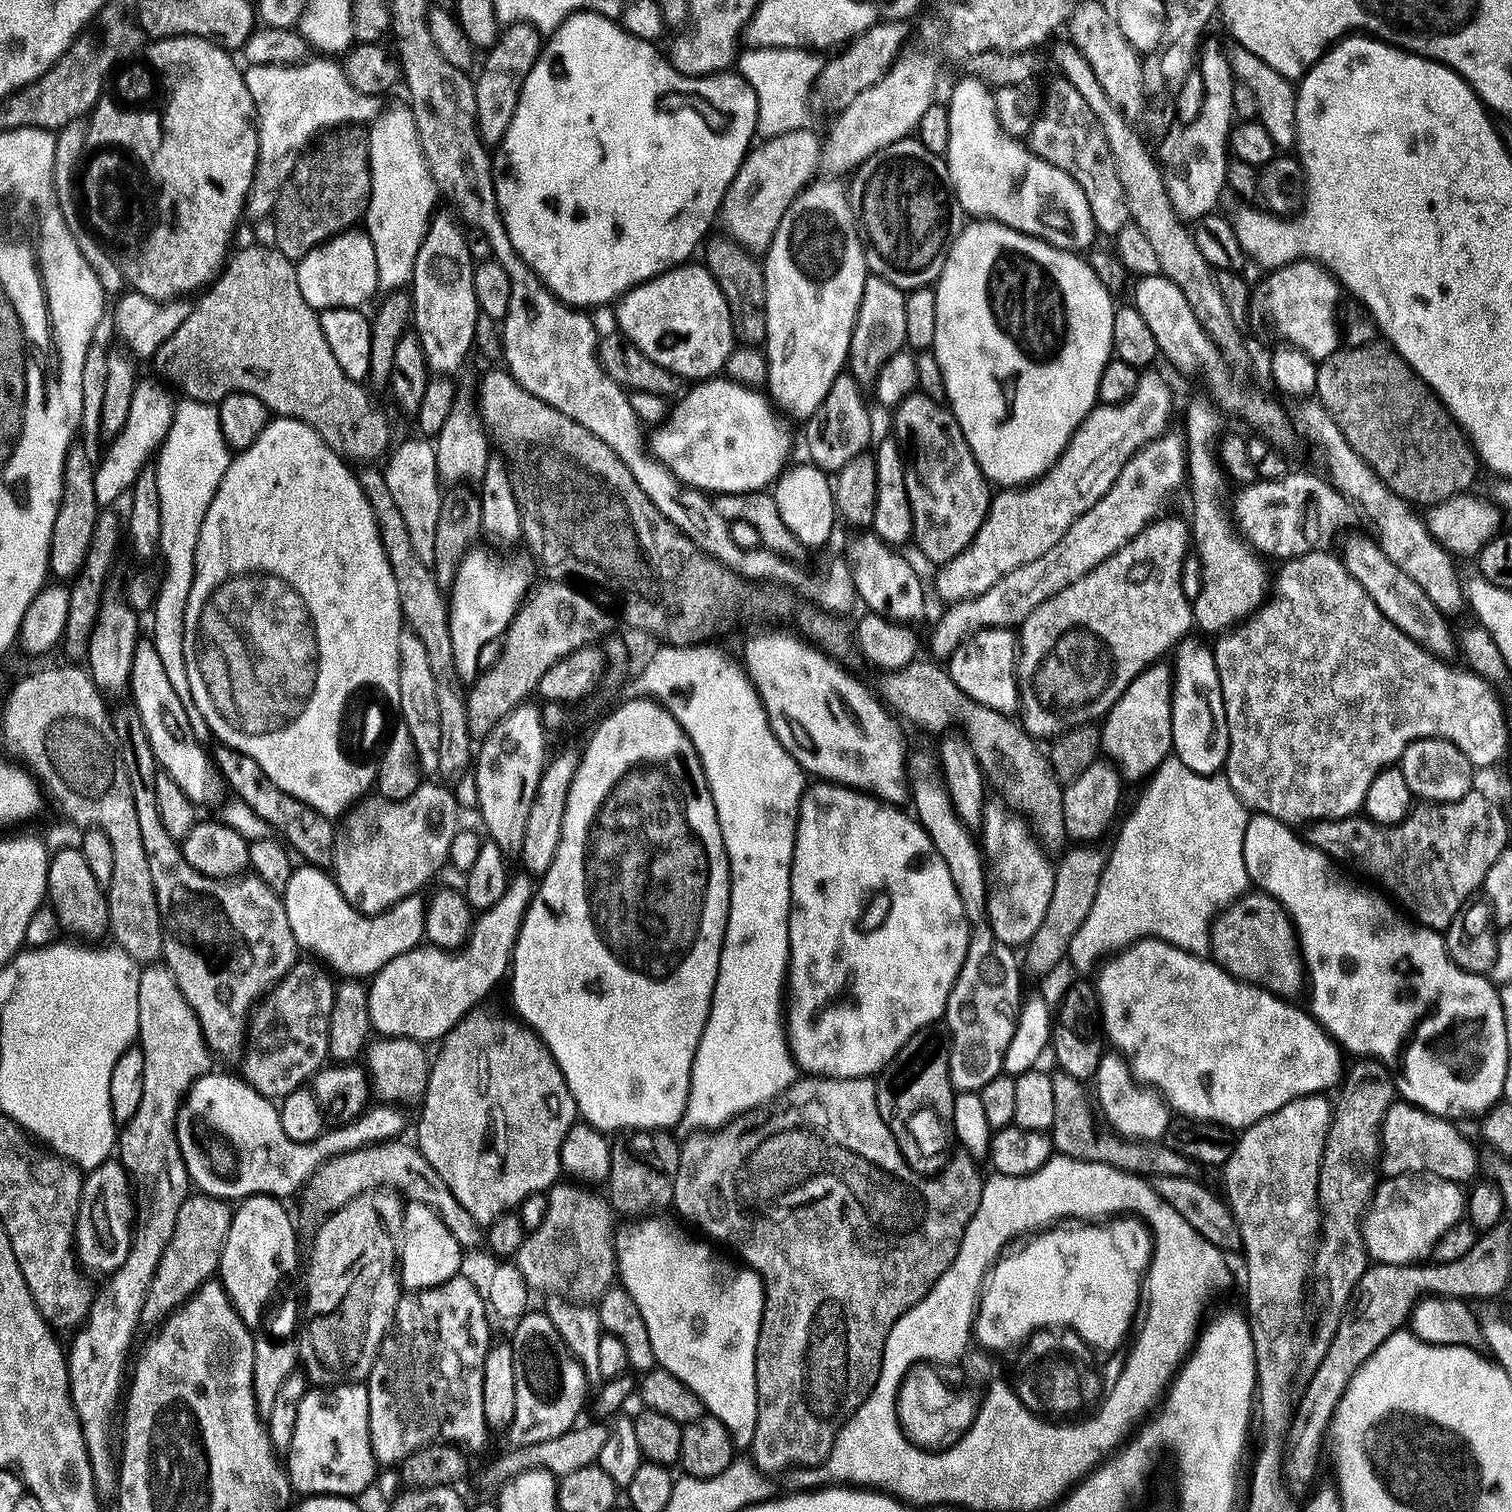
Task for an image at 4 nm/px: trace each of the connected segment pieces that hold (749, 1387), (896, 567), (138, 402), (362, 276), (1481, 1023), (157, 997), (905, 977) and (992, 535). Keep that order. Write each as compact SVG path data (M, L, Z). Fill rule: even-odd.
M649 1214L635 1222L628 1222L625 1228L617 1227L614 1232L614 1243L616 1245L616 1267L618 1269L618 1280L622 1287L634 1298L642 1319L646 1321L646 1330L650 1334L650 1346L654 1346L654 1358L659 1367L664 1368L674 1378L681 1380L686 1387L694 1390L694 1394L704 1404L705 1413L722 1422L726 1430L732 1436L732 1441L737 1449L748 1450L752 1447L754 1438L754 1426L758 1422L758 1390L756 1389L756 1347L758 1346L758 1334L760 1323L764 1313L764 1283L753 1268L741 1266L739 1263L731 1264L726 1257L716 1257L717 1249L707 1239L688 1240L688 1236L672 1220L663 1220L663 1215Z
M864 530L848 544L846 563L852 571L859 603L865 604L869 613L884 616L893 622L913 622L924 612L924 584L912 564L899 556L893 545L887 544L871 531Z
M141 377L137 381L134 394L131 395L130 413L127 415L126 426L119 435L111 439L109 443L111 445L106 454L101 462L98 462L94 480L94 496L96 504L102 510L113 507L112 504L131 489L138 474L163 444L172 425L175 399L172 400L171 391L157 377L154 378Z
M364 230L342 232L310 250L310 254L306 254L296 264L296 273L302 298L306 298L308 304L321 309L363 305L363 300L378 288L374 246Z
M1257 812L1249 815L1246 822L1246 838L1242 838L1242 858L1246 862L1246 874L1249 881L1259 891L1275 898L1283 906L1292 921L1295 936L1299 943L1300 958L1303 961L1303 968L1306 973L1308 987L1306 992L1306 995L1308 994L1307 1011L1324 1027L1325 1032L1340 1045L1345 1053L1353 1052L1353 1057L1356 1058L1371 1058L1373 1061L1383 1064L1385 1068L1394 1070L1399 1099L1407 1100L1408 1103L1418 1106L1435 1116L1445 1118L1457 1118L1456 1116L1483 1117L1484 1113L1489 1112L1495 1104L1501 1103L1504 1096L1506 1070L1510 1067L1510 1060L1508 1060L1510 1046L1506 1042L1504 1007L1500 1001L1497 985L1487 975L1468 973L1466 970L1460 969L1451 960L1450 954L1447 953L1445 937L1437 929L1425 928L1419 923L1405 918L1379 891L1376 891L1377 893L1371 892L1368 888L1359 888L1358 885L1351 884L1339 872L1341 869L1337 867L1331 856L1327 856L1322 850L1312 847L1307 839L1300 837L1299 840L1292 832L1295 831L1289 825L1283 824L1281 820L1270 814ZM1360 1000L1389 1000L1392 1004L1363 1004Z
M153 962L147 967L143 969L140 973L140 981L138 982L138 1026L140 1027L140 1035L138 1037L138 1047L142 1050L142 1054L144 1055L144 1077L142 1078L142 1099L138 1102L138 1110L134 1113L134 1118L130 1118L126 1123L119 1129L118 1132L118 1159L123 1164L125 1171L128 1172L128 1175L130 1177L131 1183L134 1185L134 1200L135 1203L138 1205L138 1219L135 1221L134 1224L134 1235L132 1237L132 1245L130 1246L129 1254L126 1256L126 1260L123 1264L121 1264L120 1268L117 1269L115 1272L111 1273L111 1276L107 1279L108 1286L100 1293L100 1291L95 1295L95 1298L92 1301L92 1308L88 1312L88 1319L84 1321L82 1327L75 1333L76 1336L72 1340L72 1349L69 1347L66 1352L66 1359L68 1362L68 1390L72 1393L72 1406L76 1409L76 1419L80 1422L80 1429L82 1430L82 1434L84 1435L84 1446L88 1449L88 1459L87 1463L89 1465L92 1464L92 1480L96 1485L94 1485L95 1491L97 1493L103 1494L103 1492L112 1492L115 1493L118 1488L118 1464L117 1461L114 1459L114 1454L112 1458L112 1415L116 1412L116 1399L121 1399L122 1393L125 1391L126 1388L126 1374L124 1378L124 1367L129 1367L130 1364L130 1358L128 1362L128 1351L132 1348L132 1335L135 1334L136 1328L139 1329L141 1327L140 1322L140 1315L142 1314L142 1302L146 1298L146 1294L150 1290L150 1284L152 1282L152 1279L154 1278L154 1274L158 1270L158 1264L162 1262L162 1256L164 1254L164 1251L166 1250L166 1246L170 1242L170 1236L174 1234L174 1222L178 1222L178 1210L182 1206L182 1202L186 1199L188 1199L190 1195L190 1181L188 1179L188 1171L186 1170L186 1166L184 1165L184 1159L182 1158L182 1154L180 1153L180 1147L178 1146L178 1142L176 1141L176 1119L178 1118L178 1114L180 1113L180 1105L185 1103L186 1097L188 1095L188 1092L190 1089L192 1089L192 1084L196 1079L200 1076L207 1076L210 1069L213 1067L212 1060L214 1061L213 1053L210 1051L207 1042L204 1041L204 1031L202 1030L202 1026L198 1022L198 1018L196 1017L196 1011L192 1009L190 1006L190 1002L186 1000L184 995L182 994L182 990L178 988L178 982L174 978L174 974L171 972L171 970L168 969L168 966L164 962Z
M812 782L805 787L800 798L800 809L796 812L796 841L792 855L792 873L790 874L790 894L792 905L788 915L788 979L786 981L786 1031L788 1049L801 1073L817 1078L875 1077L894 1058L894 1054L918 1030L935 1025L941 1019L948 1005L950 990L962 970L968 944L972 933L962 898L954 890L954 881L950 879L950 870L942 862L942 854L930 842L926 830L915 815L904 813L903 807L878 800L857 788L847 788L845 784L831 782Z
M1144 370L1140 372L1140 381L1134 390L1134 394L1130 394L1130 398L1126 398L1121 404L1101 404L1097 403L1091 412L1086 414L1084 421L1076 428L1074 433L1068 440L1068 445L1064 448L1064 453L1052 464L1051 468L1044 473L1038 480L1032 481L1027 487L1010 488L1000 490L991 497L988 506L988 517L982 522L982 526L976 532L976 536L972 539L972 544L966 546L966 550L962 550L953 560L948 560L945 564L939 565L936 576L936 592L944 599L944 602L955 602L958 600L972 600L975 596L981 596L986 590L990 590L990 586L994 586L994 582L998 582L998 578L1002 578L1006 574L1010 574L1010 570L1018 570L1018 566L1026 566L1030 562L1034 562L1034 558L1042 558L1042 554L1046 554L1046 550L1050 550L1050 546L1054 546L1054 542L1058 542L1062 538L1062 534L1066 534L1066 530L1070 530L1073 522L1082 514L1086 514L1086 510L1090 510L1090 506L1094 506L1094 502L1098 502L1102 498L1102 494L1106 494L1106 490L1110 490L1110 486L1118 478L1118 474L1122 470L1122 466L1126 466L1126 462L1135 454L1138 449L1144 448L1152 440L1157 440L1164 435L1169 427L1168 419L1172 416L1172 392L1168 389L1168 384L1159 376L1158 373L1152 372L1156 370Z

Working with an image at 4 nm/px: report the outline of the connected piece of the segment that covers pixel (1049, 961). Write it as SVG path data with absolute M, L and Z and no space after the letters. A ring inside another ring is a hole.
M1080 842L1059 857L1060 864L1058 860L1055 865L1054 894L1050 894L1046 918L1042 918L1042 926L1038 926L1034 938L1027 942L1024 956L1022 954L1022 966L1027 973L1044 976L1065 959L1074 934L1078 934L1078 926L1086 922L1086 914L1090 914L1090 906L1094 906L1094 894L1098 894L1098 882L1104 873L1109 853L1107 847L1100 846L1096 842Z

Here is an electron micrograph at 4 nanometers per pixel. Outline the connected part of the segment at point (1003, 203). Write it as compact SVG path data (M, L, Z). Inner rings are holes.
M976 76L962 79L953 88L947 106L950 114L950 146L944 157L959 204L967 215L997 220L1068 251L1082 252L1092 246L1090 244L1098 236L1098 229L1085 191L1065 171L1046 162L1041 156L1034 155L1025 143L1005 131L997 117L996 97L984 81Z

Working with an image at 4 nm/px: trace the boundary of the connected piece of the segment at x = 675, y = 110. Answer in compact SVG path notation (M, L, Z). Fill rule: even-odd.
M576 12L565 18L541 47L538 62L534 62L534 70L530 70L522 86L518 110L514 110L514 118L510 118L510 126L500 139L500 153L494 156L498 206L514 250L559 300L577 310L592 310L595 304L611 305L637 284L644 284L661 272L685 263L691 257L688 255L696 247L697 251L713 231L712 223L715 220L717 223L726 190L736 179L745 156L753 147L752 136L757 135L758 97L746 77L736 70L714 72L711 76L687 76L679 72L667 55L656 47L653 41L627 32L623 23L611 16Z

